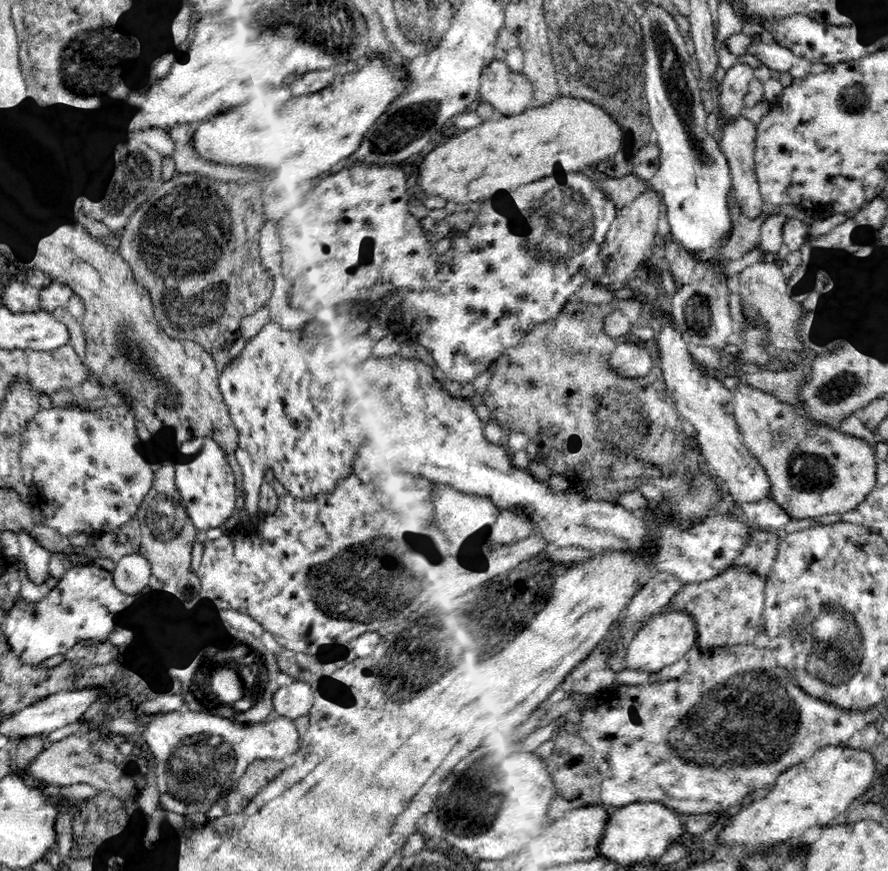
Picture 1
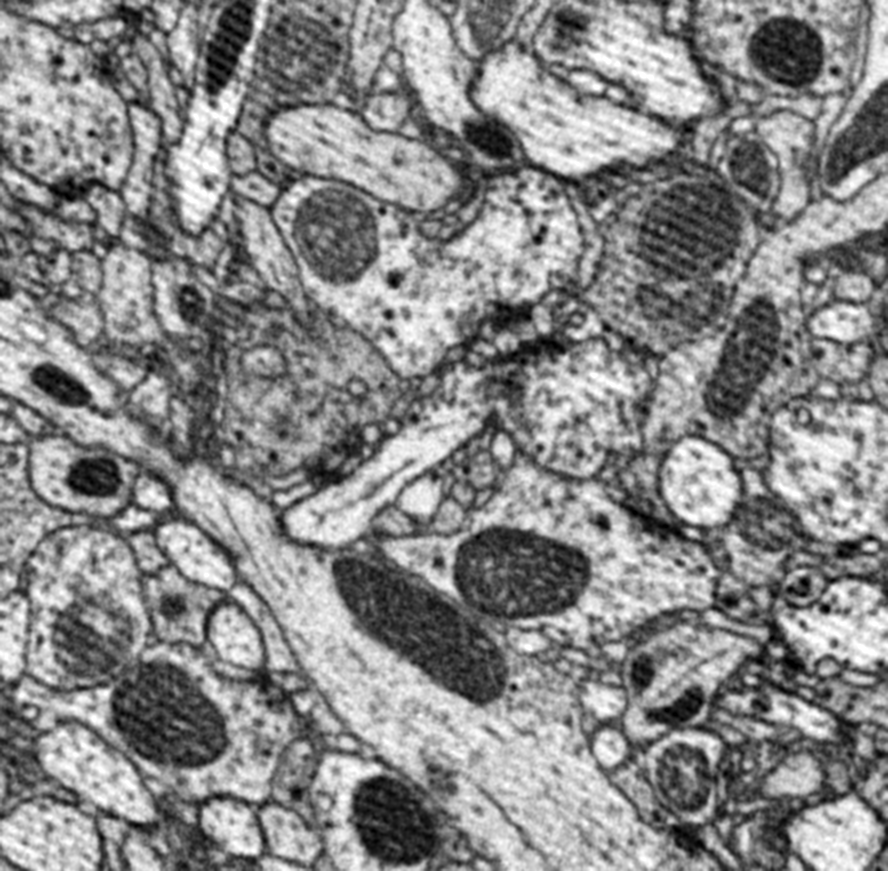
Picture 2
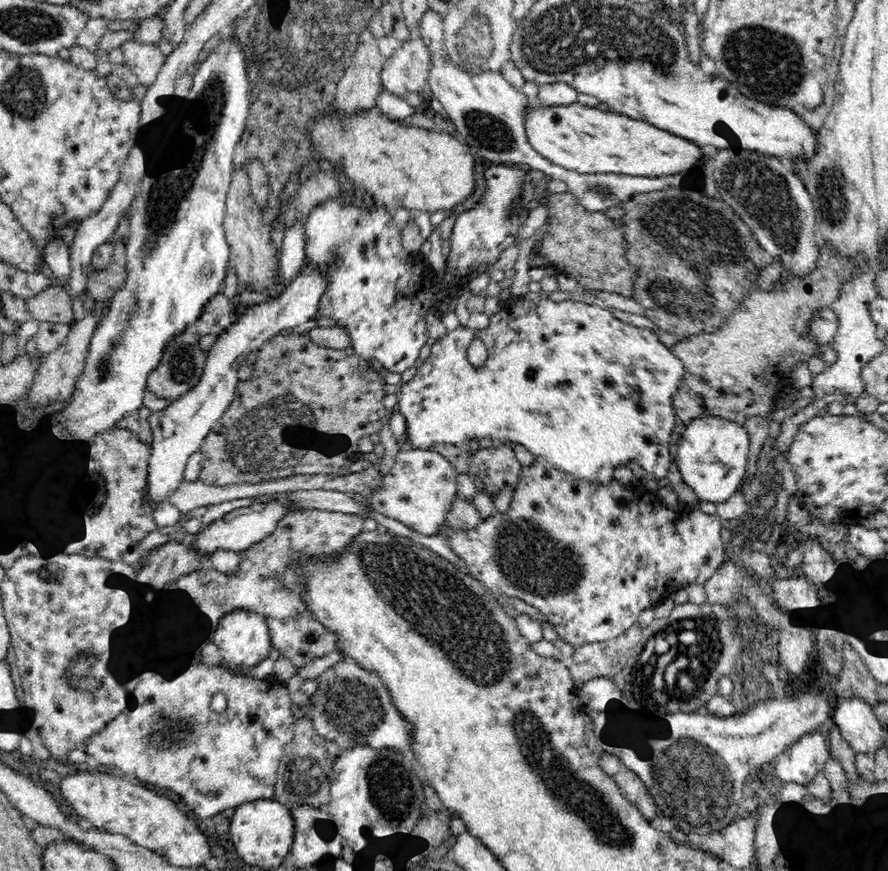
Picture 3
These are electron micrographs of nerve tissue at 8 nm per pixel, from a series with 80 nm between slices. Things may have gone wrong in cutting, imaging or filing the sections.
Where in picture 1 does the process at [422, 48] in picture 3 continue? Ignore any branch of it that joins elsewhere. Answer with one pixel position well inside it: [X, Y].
[508, 91]

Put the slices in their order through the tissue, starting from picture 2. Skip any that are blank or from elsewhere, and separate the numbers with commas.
2, 1, 3

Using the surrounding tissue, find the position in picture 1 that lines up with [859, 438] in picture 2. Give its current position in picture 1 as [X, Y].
[66, 436]

